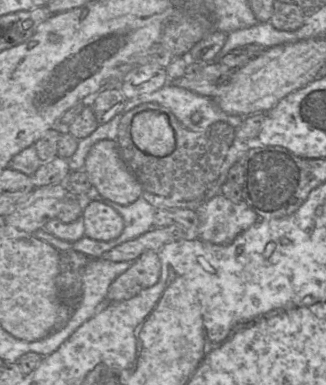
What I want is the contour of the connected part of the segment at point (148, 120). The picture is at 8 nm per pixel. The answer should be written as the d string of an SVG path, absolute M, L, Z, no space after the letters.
M159 111L137 114L131 124L131 136L138 149L155 157L165 157L176 147L174 130Z

